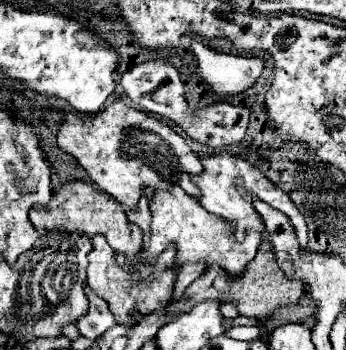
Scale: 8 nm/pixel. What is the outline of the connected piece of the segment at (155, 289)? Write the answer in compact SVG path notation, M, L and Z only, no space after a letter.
M94 235L92 245L94 249L88 255L88 261L90 261L88 263L88 285L98 297L102 297L108 303L112 315L116 317L116 323L132 325L134 321L140 321L148 313L170 303L174 281L176 281L176 269L174 269L176 267L176 247L174 245L170 245L166 251L162 251L156 257L154 273L150 277L140 277L138 281L134 281L134 277L128 275L126 269L116 263L116 253L112 251L104 235Z

